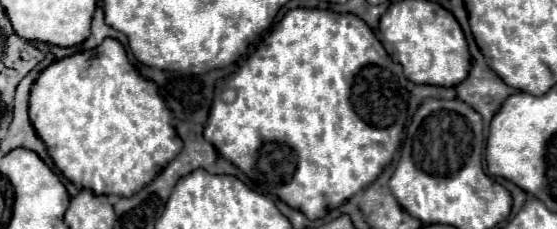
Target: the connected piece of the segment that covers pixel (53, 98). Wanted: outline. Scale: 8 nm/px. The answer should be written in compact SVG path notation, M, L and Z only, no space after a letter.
M105 39L99 47L95 49L89 49L89 51L81 51L81 53L75 53L75 55L69 55L69 57L63 57L55 63L51 63L45 71L41 71L41 75L37 77L35 85L30 92L29 98L29 117L31 117L31 123L37 131L37 135L43 139L45 147L47 147L47 153L49 157L53 159L55 167L71 181L75 183L77 187L83 187L83 189L91 189L95 191L97 195L107 195L107 193L121 193L121 197L131 197L131 193L143 189L147 183L151 183L155 179L155 175L181 151L183 147L183 141L179 139L173 123L171 123L171 111L169 107L165 105L165 101L161 99L159 103L159 89L153 81L145 79L129 61L127 61L127 53L123 49L123 45L117 41L117 39Z

